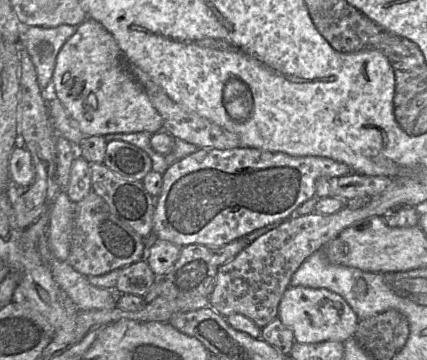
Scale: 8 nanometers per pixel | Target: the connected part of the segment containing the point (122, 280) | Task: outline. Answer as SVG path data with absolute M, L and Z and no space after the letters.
M142 259L120 269L116 283L119 294L129 293L144 297L153 285L155 274Z

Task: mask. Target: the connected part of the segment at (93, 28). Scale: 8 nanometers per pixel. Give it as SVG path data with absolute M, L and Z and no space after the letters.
M86 18L64 43L56 57L52 76L52 94L87 137L132 132L155 134L163 126L162 117L130 72L116 40L94 19Z

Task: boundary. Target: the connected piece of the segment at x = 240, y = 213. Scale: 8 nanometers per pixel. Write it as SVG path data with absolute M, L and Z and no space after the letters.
M249 147L199 148L174 162L162 175L162 190L155 198L152 232L158 239L181 247L189 244L221 247L260 228L291 217L297 207L316 195L315 187L319 177L332 178L349 173L351 168L348 165L326 157L294 157Z

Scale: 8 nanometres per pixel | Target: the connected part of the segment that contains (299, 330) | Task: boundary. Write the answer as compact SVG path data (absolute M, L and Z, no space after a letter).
M289 286L280 301L278 317L294 335L294 341L300 343L318 343L322 341L345 342L354 337L359 318L347 301L339 294L326 288Z

